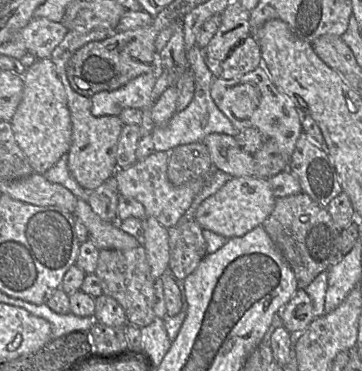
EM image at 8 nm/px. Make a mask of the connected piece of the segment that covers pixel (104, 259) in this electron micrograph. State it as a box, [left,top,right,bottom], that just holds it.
[95,245,156,328]

